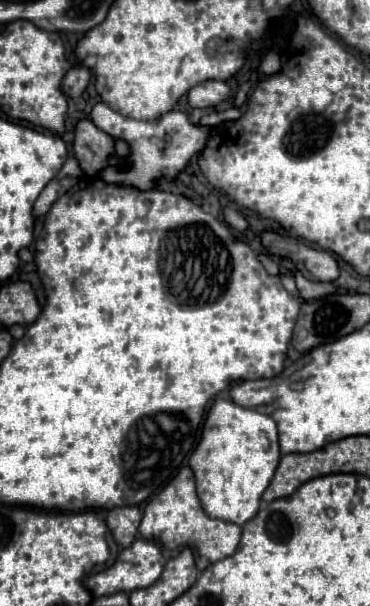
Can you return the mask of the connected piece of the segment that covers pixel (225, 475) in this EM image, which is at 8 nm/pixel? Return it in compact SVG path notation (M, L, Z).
M231 400L213 402L201 442L189 458L199 500L211 518L243 526L257 514L261 496L279 466L281 452L277 440L277 424L271 416L237 406Z

